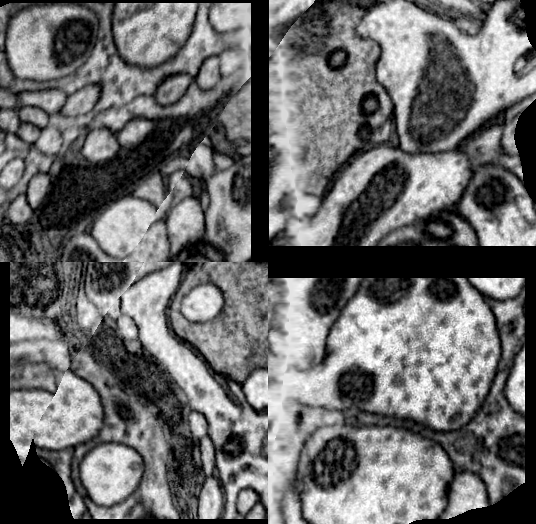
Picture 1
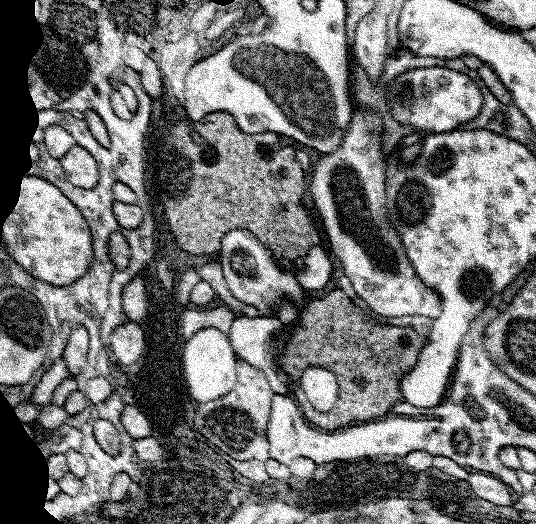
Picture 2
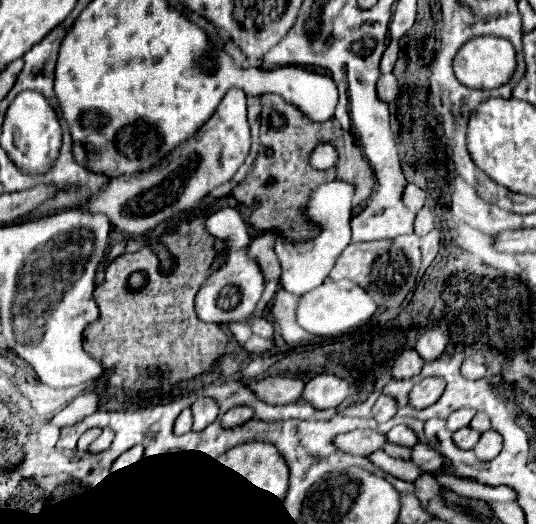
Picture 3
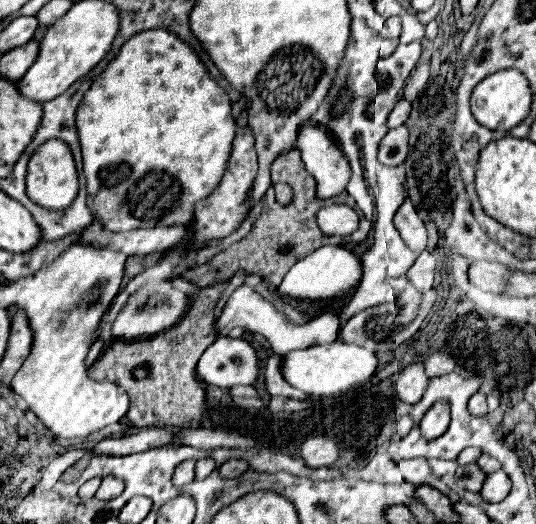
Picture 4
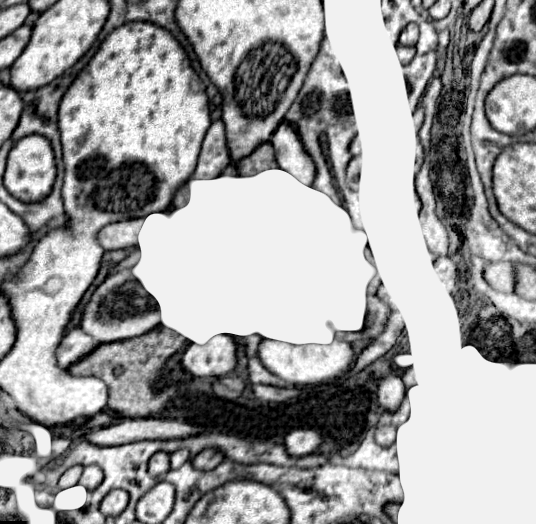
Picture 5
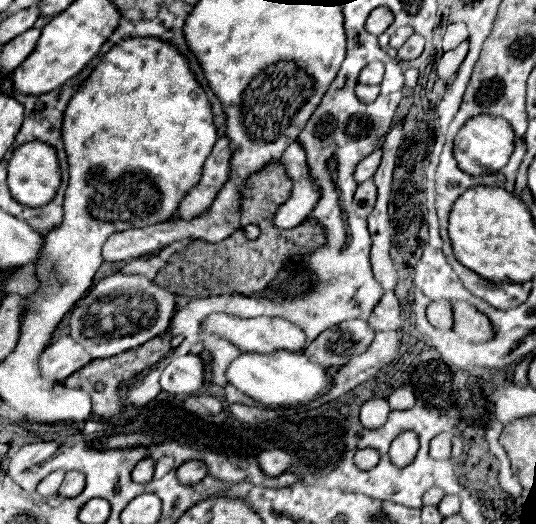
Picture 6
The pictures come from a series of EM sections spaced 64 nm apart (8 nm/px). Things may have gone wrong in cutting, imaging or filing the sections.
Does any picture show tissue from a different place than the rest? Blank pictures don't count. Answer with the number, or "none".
none

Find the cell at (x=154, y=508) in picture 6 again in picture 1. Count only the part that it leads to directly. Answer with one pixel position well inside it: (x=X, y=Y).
(x=228, y=9)

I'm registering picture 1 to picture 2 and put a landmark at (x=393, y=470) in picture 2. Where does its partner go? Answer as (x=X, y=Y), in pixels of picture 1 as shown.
(x=176, y=405)

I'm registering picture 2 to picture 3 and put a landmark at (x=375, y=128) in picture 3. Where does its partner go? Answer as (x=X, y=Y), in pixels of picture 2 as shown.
(x=379, y=436)

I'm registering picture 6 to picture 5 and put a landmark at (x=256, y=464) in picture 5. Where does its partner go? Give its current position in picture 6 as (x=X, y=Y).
(x=238, y=483)

